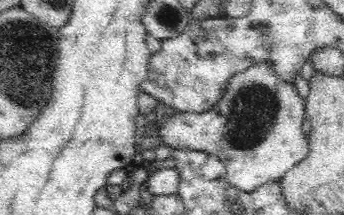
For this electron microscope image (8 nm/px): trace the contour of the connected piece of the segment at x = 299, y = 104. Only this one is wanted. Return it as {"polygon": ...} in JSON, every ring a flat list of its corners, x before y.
{"polygon":[[267,60,234,73,218,103,204,115,176,112,173,116,164,116,157,130,154,123,149,123,145,136,158,135,164,145,173,149,214,155,224,163,230,185,253,193,266,183,279,183,291,168,308,156,307,135,302,132,304,115,305,102,294,84,286,83]]}

